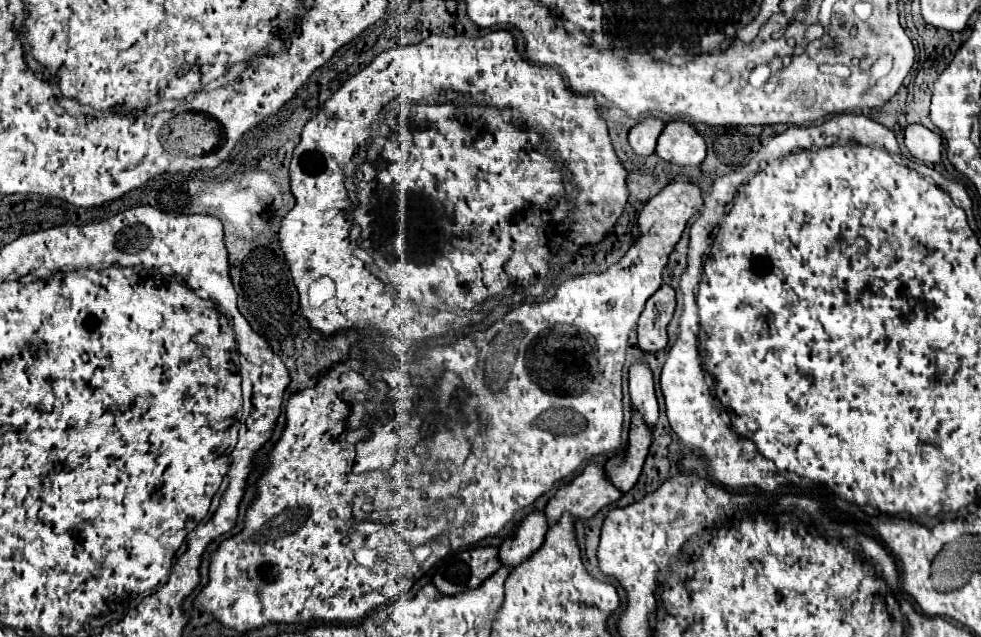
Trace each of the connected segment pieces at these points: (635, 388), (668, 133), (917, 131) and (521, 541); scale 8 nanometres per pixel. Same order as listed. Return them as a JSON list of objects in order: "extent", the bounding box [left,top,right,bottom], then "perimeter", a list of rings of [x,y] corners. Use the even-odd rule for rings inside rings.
[{"extent":[629,360,659,430],"perimeter":[[[645,360],[633,364],[629,370],[629,394],[631,394],[633,408],[641,414],[647,428],[653,430],[659,418],[659,406],[653,388],[653,374]]]},{"extent":[655,122,705,166],"perimeter":[[[669,122],[659,136],[655,154],[669,164],[699,166],[705,160],[705,140],[687,122]]]},{"extent":[905,124,941,164],"perimeter":[[[909,124],[905,128],[905,146],[921,162],[937,164],[941,160],[941,136],[925,126]]]},{"extent":[499,512,547,568],"perimeter":[[[543,512],[529,514],[515,532],[499,546],[499,562],[507,568],[517,568],[523,560],[531,558],[545,542],[547,520]]]}]

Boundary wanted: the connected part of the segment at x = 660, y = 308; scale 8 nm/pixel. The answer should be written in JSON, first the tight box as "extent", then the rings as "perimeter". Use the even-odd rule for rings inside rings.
{"extent":[639,284,675,352],"perimeter":[[[663,284],[645,304],[639,318],[641,352],[659,352],[667,346],[667,324],[675,312],[675,290]]]}

